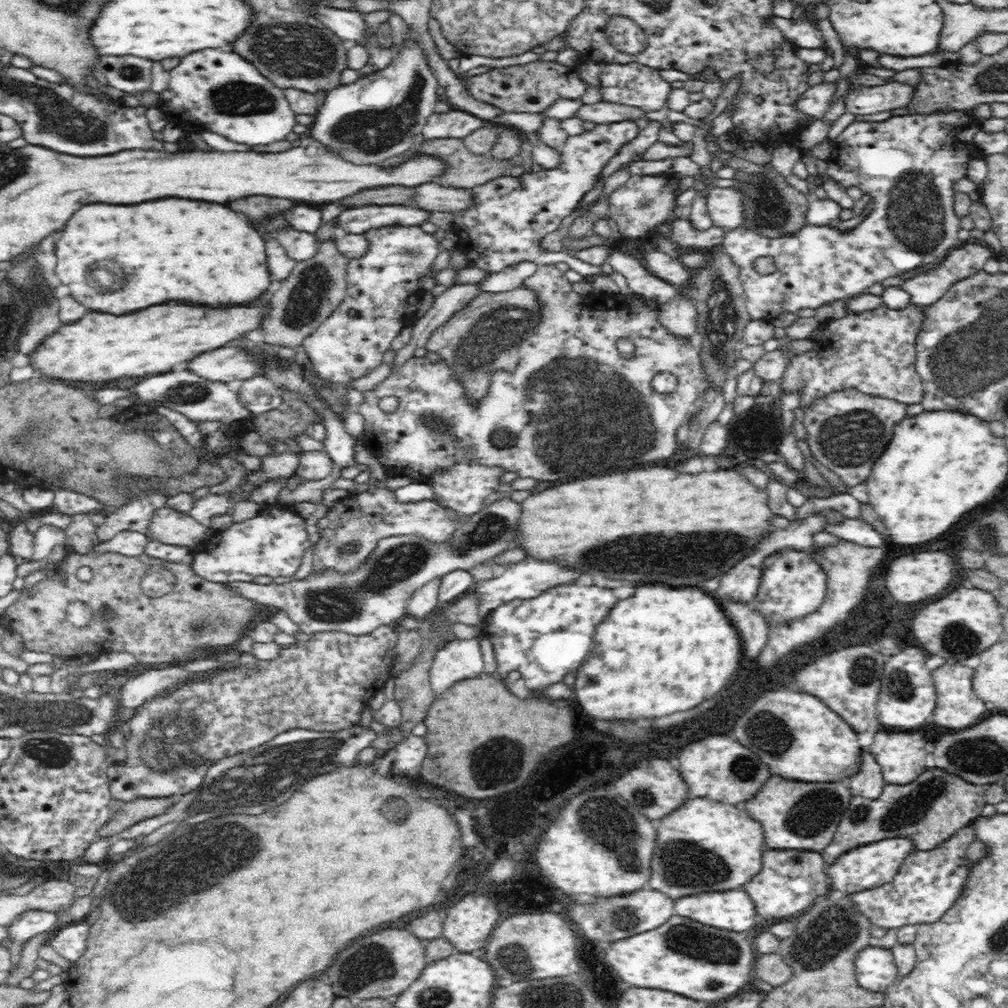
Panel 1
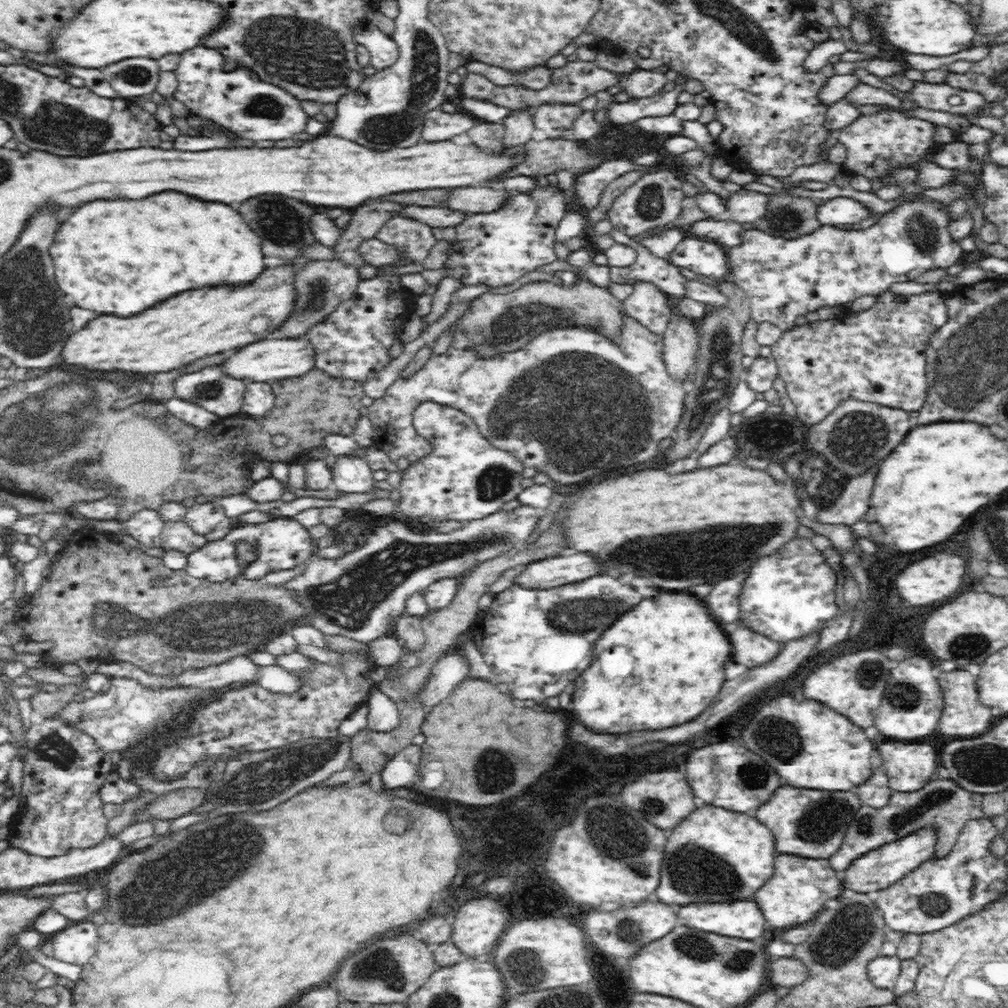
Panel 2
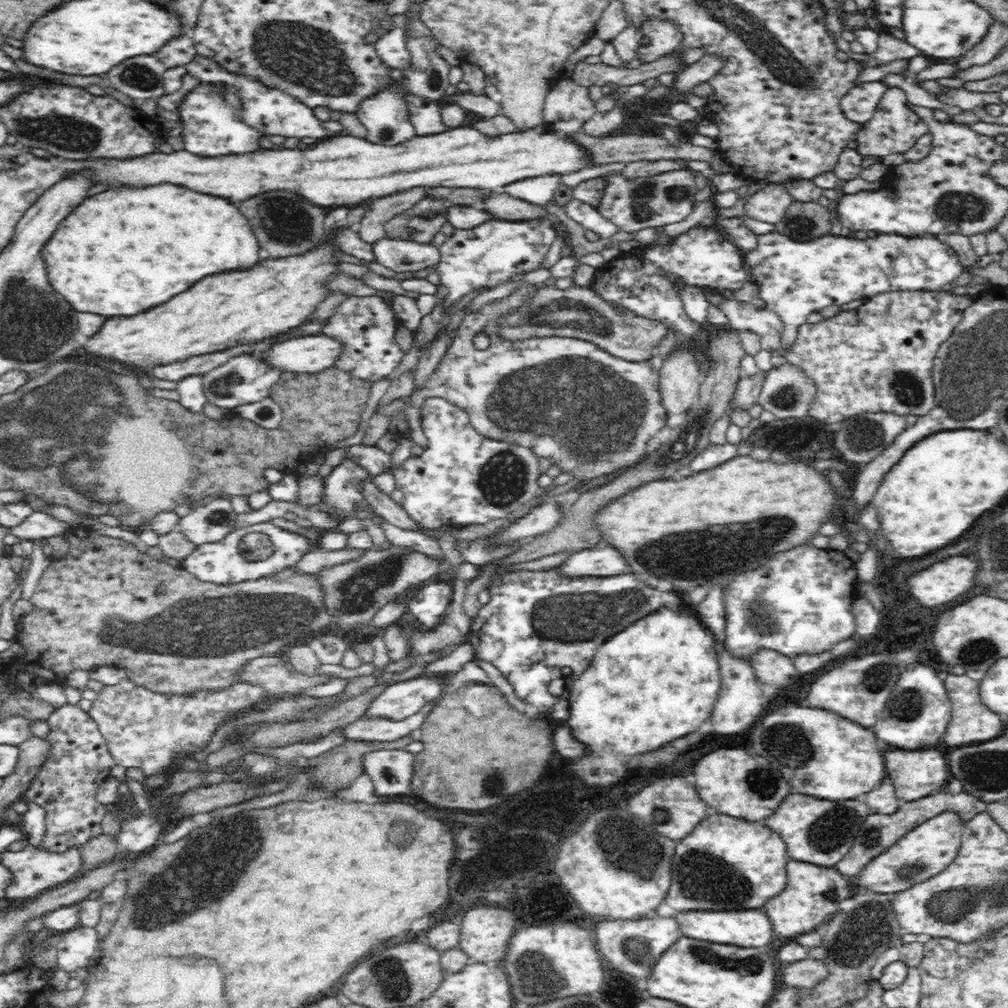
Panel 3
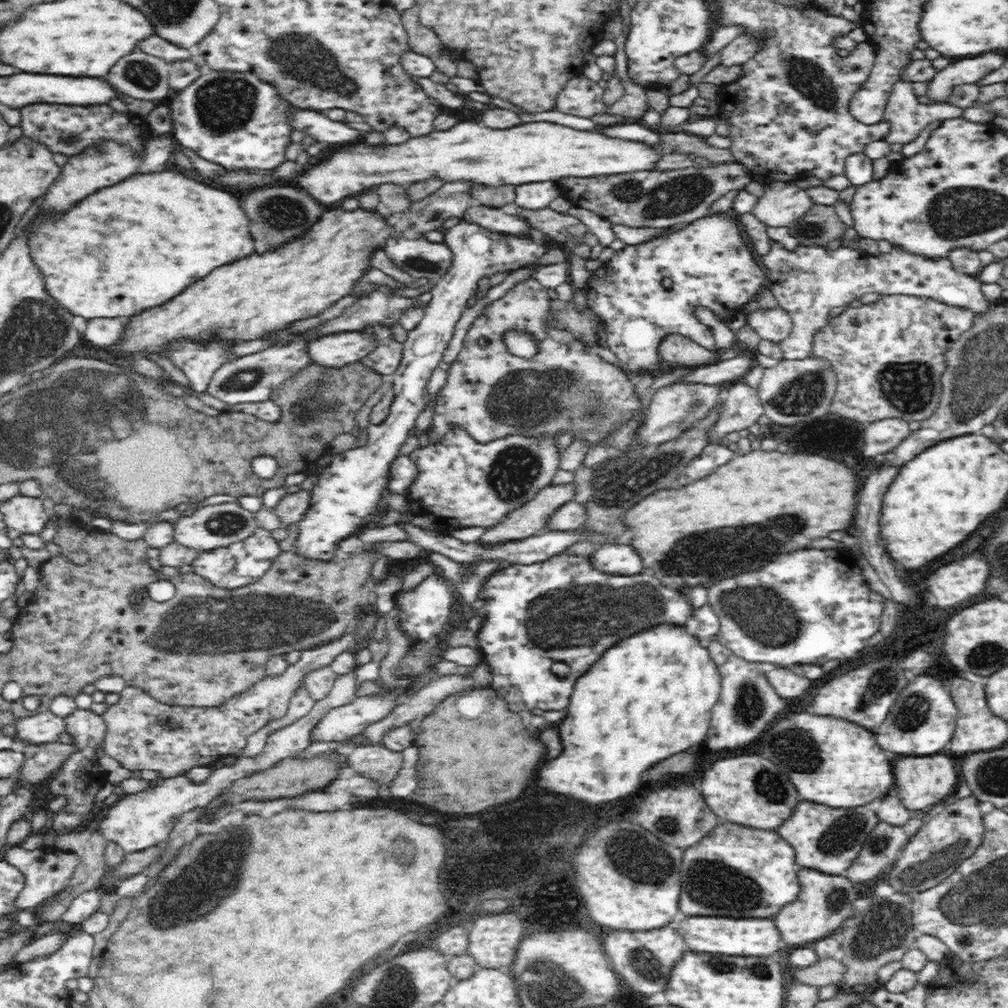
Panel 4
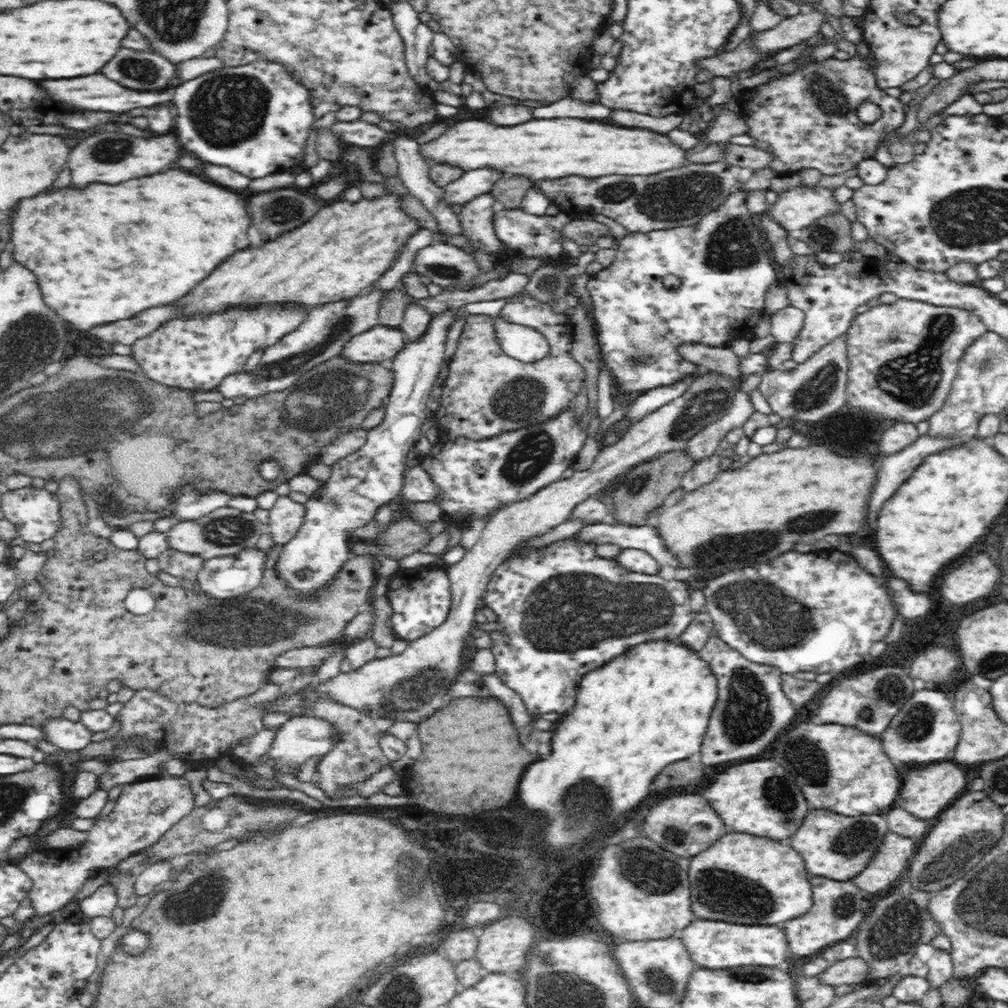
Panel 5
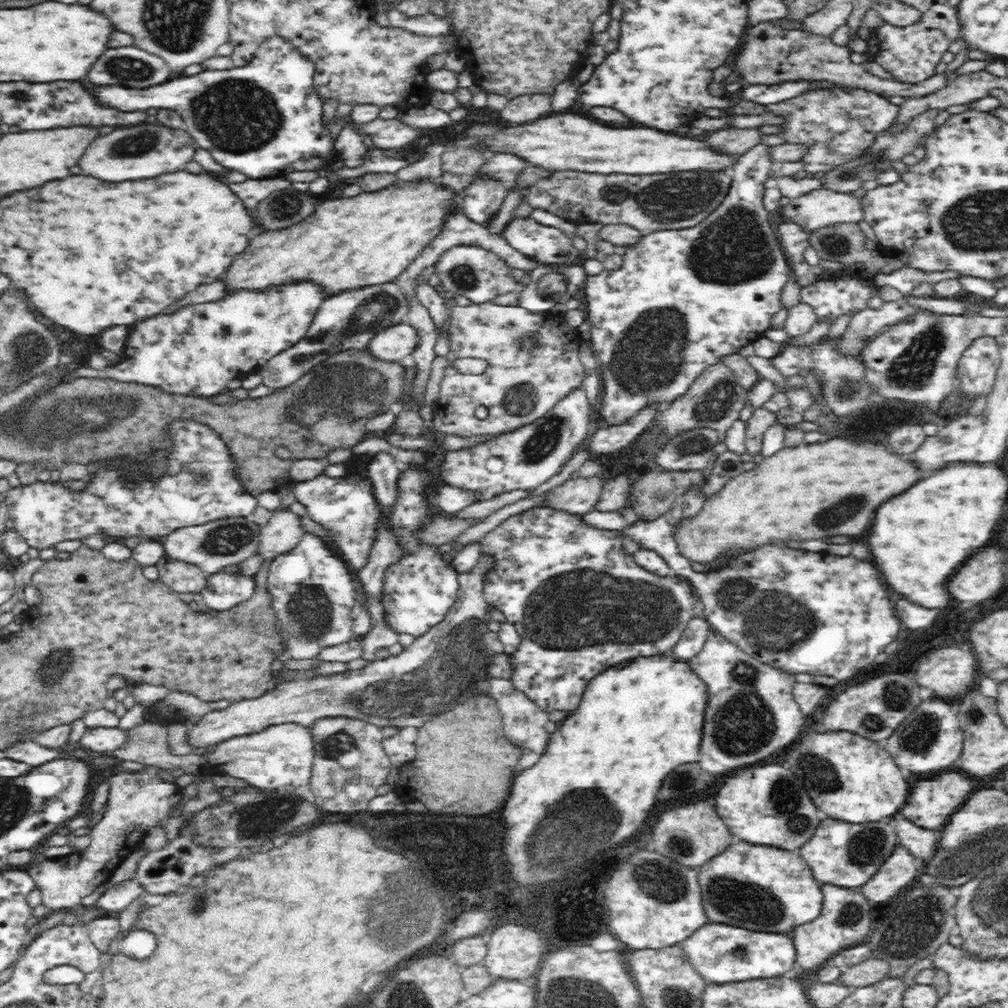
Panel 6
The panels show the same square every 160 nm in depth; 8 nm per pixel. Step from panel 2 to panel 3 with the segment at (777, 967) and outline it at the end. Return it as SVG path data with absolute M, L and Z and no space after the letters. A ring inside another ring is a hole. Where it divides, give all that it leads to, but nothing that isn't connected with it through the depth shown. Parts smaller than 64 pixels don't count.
M812 958L789 963L781 970L781 978L788 987L814 988L830 976L830 969L826 967L826 962Z

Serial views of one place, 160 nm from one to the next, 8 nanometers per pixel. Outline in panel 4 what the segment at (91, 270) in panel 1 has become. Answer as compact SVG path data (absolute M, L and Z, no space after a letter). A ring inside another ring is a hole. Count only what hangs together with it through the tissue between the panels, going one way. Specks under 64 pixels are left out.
M180 172L136 174L116 186L96 190L70 210L44 212L28 224L32 262L44 274L44 286L62 308L86 320L134 316L162 306L214 268L255 253L250 220L230 192L200 184Z

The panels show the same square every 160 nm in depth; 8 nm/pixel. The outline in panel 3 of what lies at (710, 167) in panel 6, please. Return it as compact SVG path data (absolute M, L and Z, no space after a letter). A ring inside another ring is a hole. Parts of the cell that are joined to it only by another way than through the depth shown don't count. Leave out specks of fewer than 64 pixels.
M544 124L522 132L486 136L476 128L460 126L432 136L414 136L408 144L382 146L354 136L340 136L310 150L264 150L238 158L196 158L194 154L150 154L126 162L90 160L102 182L114 184L184 184L206 194L220 194L232 200L246 200L268 190L296 190L318 206L358 204L374 196L394 194L412 186L442 186L496 191L526 178L572 174L594 168L592 154L564 132L552 132Z

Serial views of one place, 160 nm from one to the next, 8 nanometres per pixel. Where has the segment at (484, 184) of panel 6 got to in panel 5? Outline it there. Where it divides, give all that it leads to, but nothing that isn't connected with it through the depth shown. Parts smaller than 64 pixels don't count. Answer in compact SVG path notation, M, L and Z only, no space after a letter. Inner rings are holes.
M480 194L461 207L459 218L464 228L464 238L468 238L473 247L488 254L505 249L495 233L495 217L500 207L494 194Z

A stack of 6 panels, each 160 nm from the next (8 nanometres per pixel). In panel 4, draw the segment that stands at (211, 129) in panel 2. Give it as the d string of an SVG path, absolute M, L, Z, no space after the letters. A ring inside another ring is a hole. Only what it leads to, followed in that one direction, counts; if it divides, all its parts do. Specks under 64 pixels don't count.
M213 70L209 73L204 72L202 76L199 76L189 84L186 88L179 90L178 94L172 94L171 102L171 119L172 119L172 138L176 138L176 142L184 148L190 148L194 150L200 158L206 158L210 162L216 162L216 164L222 164L226 166L228 170L244 170L244 172L254 172L254 170L274 170L278 168L280 164L286 162L286 148L292 144L292 132L294 132L294 114L296 114L296 108L292 106L292 102L288 102L286 98L282 98L282 90L272 86L270 82L266 82L265 79L252 73L252 71L219 71Z

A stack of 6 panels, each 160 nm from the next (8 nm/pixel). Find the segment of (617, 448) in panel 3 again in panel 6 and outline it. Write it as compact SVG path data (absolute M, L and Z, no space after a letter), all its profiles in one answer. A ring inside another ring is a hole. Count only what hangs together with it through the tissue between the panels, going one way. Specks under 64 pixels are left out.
M493 303L484 304L470 304L470 306L459 306L452 304L449 307L449 332L451 333L449 339L450 350L446 355L446 360L454 362L458 358L482 358L488 362L486 370L482 374L462 374L458 371L458 368L452 366L446 366L444 368L444 376L440 382L439 397L434 402L435 415L432 424L434 424L435 430L440 430L443 434L455 434L462 438L478 435L497 435L506 431L512 431L518 427L524 426L526 423L536 422L536 419L542 415L552 412L552 408L556 406L557 402L560 402L573 388L580 387L584 380L584 366L580 363L580 344L582 338L579 331L576 328L572 328L562 318L554 318L550 313L533 313L526 308L522 308L517 305L500 305Z

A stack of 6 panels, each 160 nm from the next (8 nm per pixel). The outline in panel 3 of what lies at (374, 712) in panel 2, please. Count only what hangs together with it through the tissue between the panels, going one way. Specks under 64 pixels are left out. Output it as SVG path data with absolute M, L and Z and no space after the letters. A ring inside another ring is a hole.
M442 698L428 701L416 716L406 719L404 722L394 723L385 718L372 721L371 718L360 717L347 726L340 729L343 740L352 742L396 742L402 738L414 736L427 720L426 716L434 710Z

